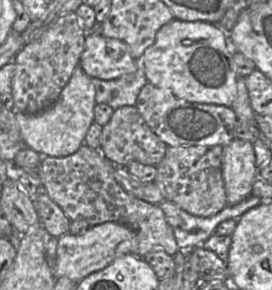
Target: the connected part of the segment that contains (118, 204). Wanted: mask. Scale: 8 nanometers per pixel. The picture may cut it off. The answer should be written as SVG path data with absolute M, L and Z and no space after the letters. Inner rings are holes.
M82 144L73 154L65 157L41 155L39 165L41 176L40 191L44 191L64 214L74 221L85 219L90 226L105 222L114 222L133 230L137 237L137 249L134 253L144 257L146 254L163 250L173 257L176 273L181 273L185 265L185 255L194 248L178 250L171 226L157 204L141 200L125 191L114 176L114 164L96 149Z

